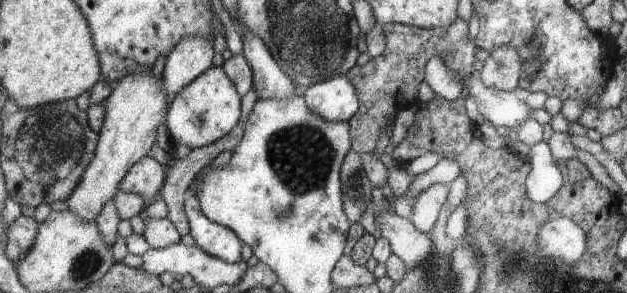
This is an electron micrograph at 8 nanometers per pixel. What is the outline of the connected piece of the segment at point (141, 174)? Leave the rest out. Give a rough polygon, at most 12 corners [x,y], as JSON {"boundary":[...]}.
{"boundary":[[147,156],[128,170],[119,191],[149,204],[163,192],[167,167]]}

